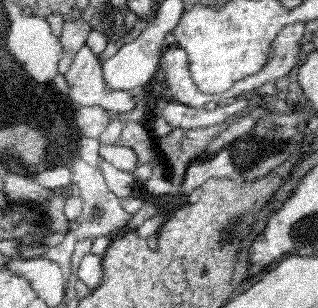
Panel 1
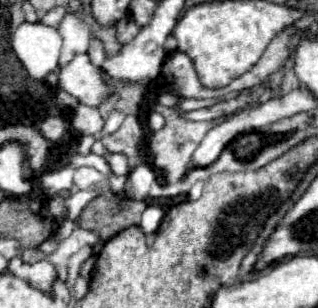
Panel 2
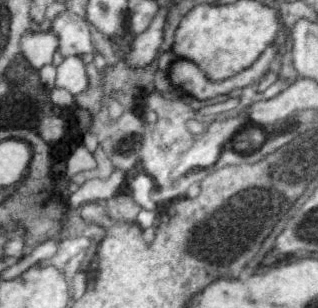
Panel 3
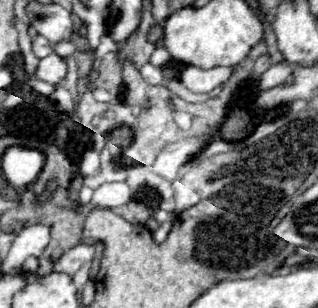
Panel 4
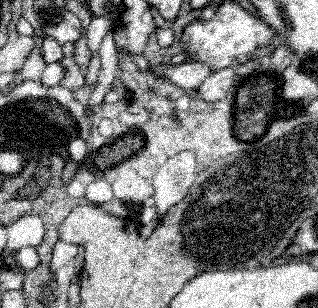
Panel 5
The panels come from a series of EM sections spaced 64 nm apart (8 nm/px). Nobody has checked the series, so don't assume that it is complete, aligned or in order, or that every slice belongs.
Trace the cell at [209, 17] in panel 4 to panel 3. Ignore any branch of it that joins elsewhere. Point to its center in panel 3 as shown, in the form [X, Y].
[221, 40]

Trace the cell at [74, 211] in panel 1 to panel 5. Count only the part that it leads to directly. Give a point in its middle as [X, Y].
[99, 192]

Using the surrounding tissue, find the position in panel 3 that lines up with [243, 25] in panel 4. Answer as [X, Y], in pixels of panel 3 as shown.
[255, 31]

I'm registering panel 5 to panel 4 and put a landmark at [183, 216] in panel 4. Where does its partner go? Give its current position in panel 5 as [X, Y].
[171, 210]

